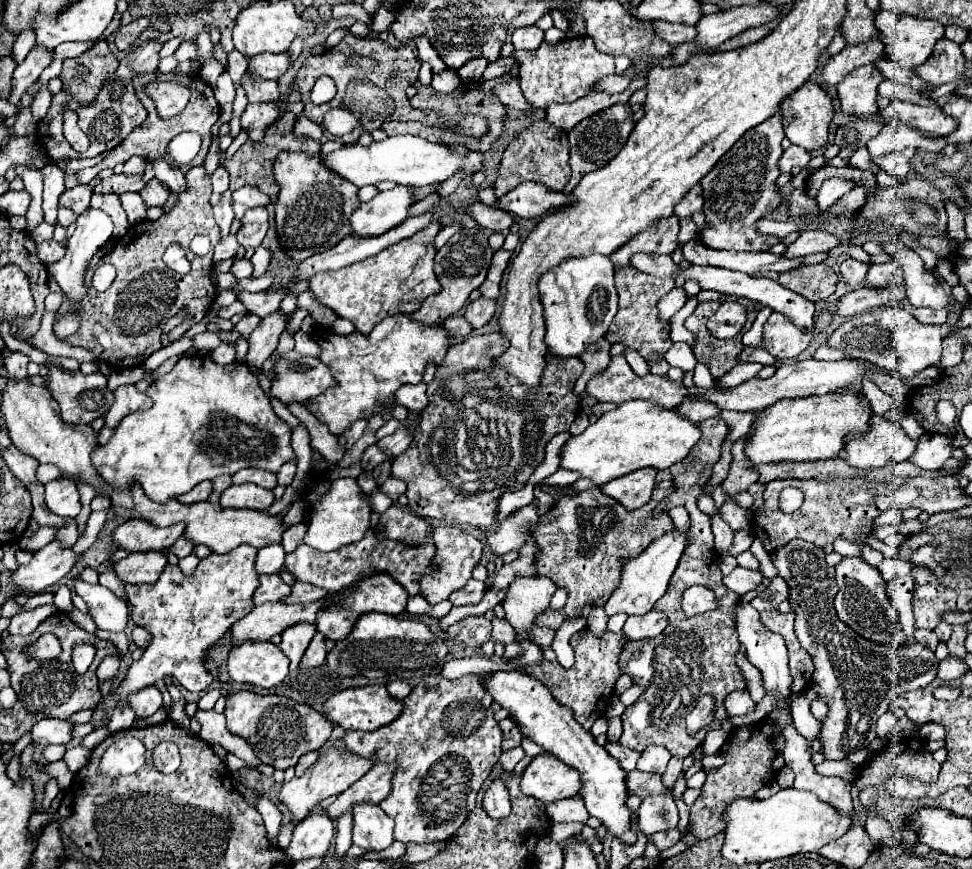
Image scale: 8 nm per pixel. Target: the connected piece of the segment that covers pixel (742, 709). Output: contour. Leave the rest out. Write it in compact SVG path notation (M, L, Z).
M734 691L734 693L730 693L730 697L726 697L726 711L730 717L752 713L754 707L756 707L756 703L750 699L748 691Z

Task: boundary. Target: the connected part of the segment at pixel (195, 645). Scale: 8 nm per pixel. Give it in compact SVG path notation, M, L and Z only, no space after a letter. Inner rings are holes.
M240 545L230 553L212 553L200 559L192 575L184 575L180 567L166 565L160 579L154 585L130 585L124 583L126 597L132 605L132 621L152 633L152 643L144 651L140 661L134 661L128 669L128 677L122 681L120 689L110 693L110 697L100 703L92 723L96 727L108 725L114 705L120 697L154 685L158 679L176 677L180 687L190 693L206 691L212 683L212 673L206 669L208 649L226 643L226 633L232 631L234 621L242 619L250 609L254 609L252 595L258 589L258 573L254 569L258 549L252 545ZM230 583L230 589L220 589Z

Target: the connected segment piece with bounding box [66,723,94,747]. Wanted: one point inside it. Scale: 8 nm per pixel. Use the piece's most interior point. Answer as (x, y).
(80, 730)

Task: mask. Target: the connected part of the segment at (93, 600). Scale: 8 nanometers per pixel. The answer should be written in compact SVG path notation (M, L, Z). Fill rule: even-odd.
M74 579L74 591L88 605L88 613L96 621L98 629L124 631L128 623L128 605L110 589L102 585L90 585L82 579Z

